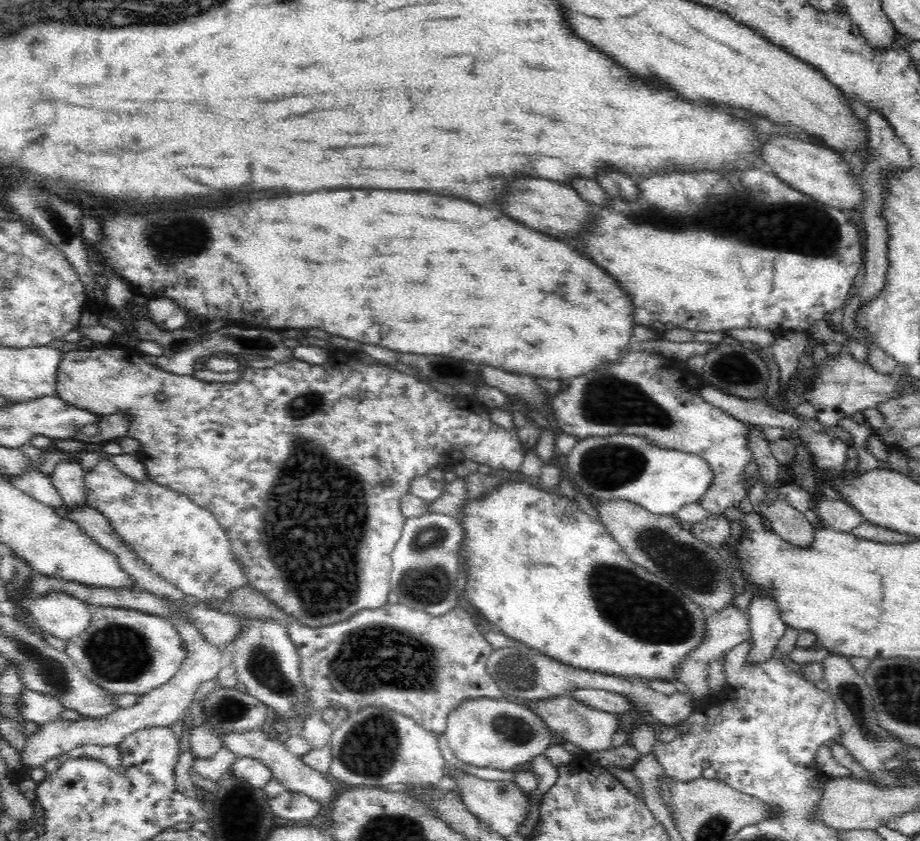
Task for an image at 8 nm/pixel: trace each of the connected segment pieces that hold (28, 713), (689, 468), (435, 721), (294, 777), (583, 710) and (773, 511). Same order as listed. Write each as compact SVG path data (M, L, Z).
M30 689L22 692L20 694L20 700L18 700L18 711L20 711L20 715L26 721L36 722L38 725L62 720L60 714L64 710L64 705L62 705L62 701L58 700L58 697L34 692Z
M614 434L579 440L567 458L576 489L595 501L628 500L651 514L675 516L683 506L699 502L712 486L708 463L695 454L666 450L643 436Z
M386 603L382 608L365 609L348 620L331 625L312 628L294 620L287 625L288 634L300 655L300 677L306 685L306 695L316 709L325 710L331 706L355 712L369 706L386 707L440 735L446 730L448 714L464 700L506 698L505 692L486 670L493 649L462 605L445 616L433 616L407 608L405 604Z
M265 729L250 730L250 732L244 732L244 734L219 734L222 746L225 746L230 752L240 757L256 758L258 761L264 762L264 764L270 767L272 771L272 778L275 778L286 788L305 794L310 798L314 798L315 801L326 808L326 804L334 802L334 798L338 796L341 787L335 786L328 780L324 774L310 768L300 757L291 754L285 747L284 741L280 741L277 736L269 735Z
M567 694L548 698L548 700L530 700L531 708L534 713L544 719L550 730L556 734L560 734L564 740L572 742L579 746L584 753L600 752L600 750L614 749L612 740L616 730L620 728L618 717L611 712L604 712L596 708L590 708L575 698L569 697Z
M782 496L770 503L764 500L760 515L768 518L773 531L792 547L809 550L815 542L815 527Z

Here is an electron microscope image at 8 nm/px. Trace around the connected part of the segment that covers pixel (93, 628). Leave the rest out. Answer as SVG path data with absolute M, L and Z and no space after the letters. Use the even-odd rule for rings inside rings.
M98 607L92 616L90 626L80 634L70 638L66 655L94 684L115 694L144 695L154 688L168 684L180 670L182 660L186 660L186 647L178 629L167 618L122 607Z

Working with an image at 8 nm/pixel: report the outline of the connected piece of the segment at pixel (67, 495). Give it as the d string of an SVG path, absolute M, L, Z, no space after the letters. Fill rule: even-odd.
M74 461L60 462L52 472L53 486L61 495L68 512L74 506L86 505L86 473L85 465Z

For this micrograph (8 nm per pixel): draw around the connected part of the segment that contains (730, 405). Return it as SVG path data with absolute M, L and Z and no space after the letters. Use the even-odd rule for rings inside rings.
M704 385L699 390L699 395L708 404L717 406L722 412L752 425L780 426L783 429L797 431L804 428L803 424L790 412L778 411L776 406L769 406L762 400L744 400L738 396L724 394L719 388L712 385Z

